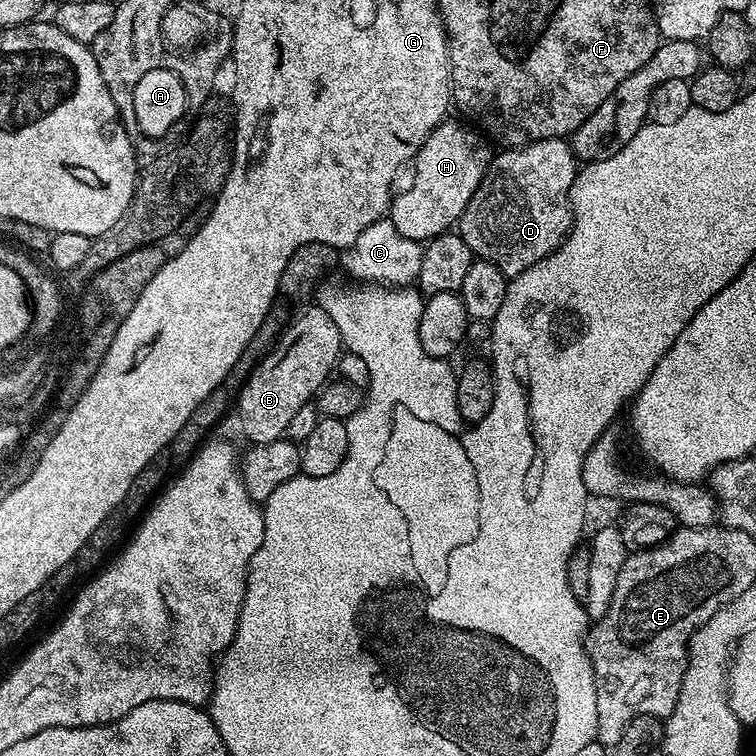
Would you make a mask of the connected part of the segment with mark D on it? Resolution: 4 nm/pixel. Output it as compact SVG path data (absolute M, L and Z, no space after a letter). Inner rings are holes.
M564 138L539 140L533 144L525 144L522 148L508 148L504 150L501 156L500 153L493 155L492 163L488 165L488 170L484 173L478 190L474 190L474 198L470 198L469 204L458 221L458 234L466 242L466 246L470 246L473 257L490 261L494 266L498 266L498 270L502 270L504 276L511 278L522 274L522 270L534 266L534 262L538 262L542 258L546 258L550 253L555 252L563 240L568 237L568 229L571 228L574 219L572 215L572 183L576 181L577 171L578 161L576 155L572 153L571 143Z

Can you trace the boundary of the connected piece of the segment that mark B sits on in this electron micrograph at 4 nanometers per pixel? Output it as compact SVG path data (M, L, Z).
M316 306L313 312L304 312L300 317L297 315L239 389L240 428L245 438L252 440L248 442L253 445L269 444L281 439L288 431L290 418L294 418L302 406L309 404L333 375L341 355L338 326L330 314Z

